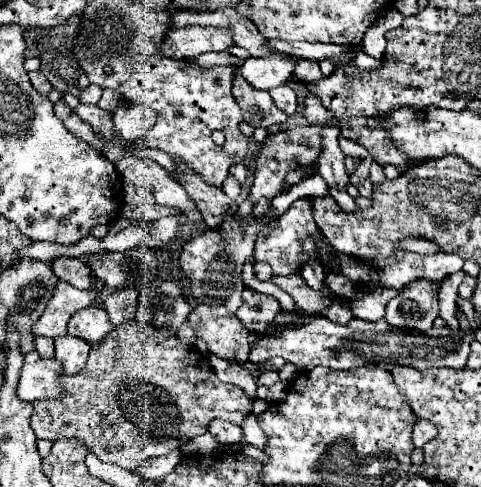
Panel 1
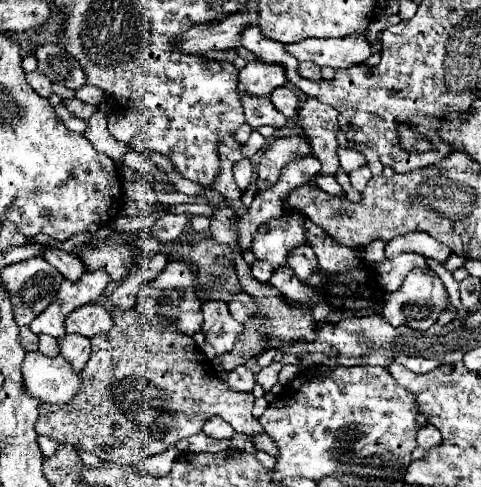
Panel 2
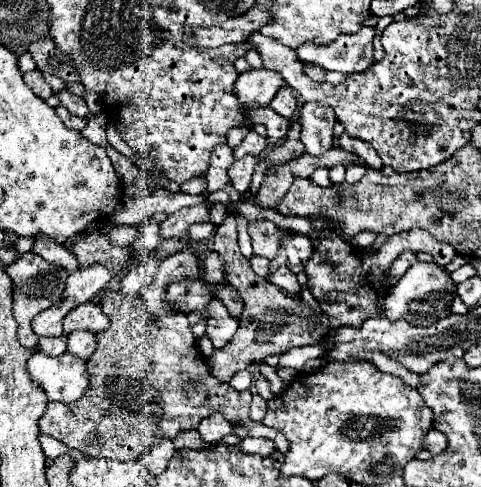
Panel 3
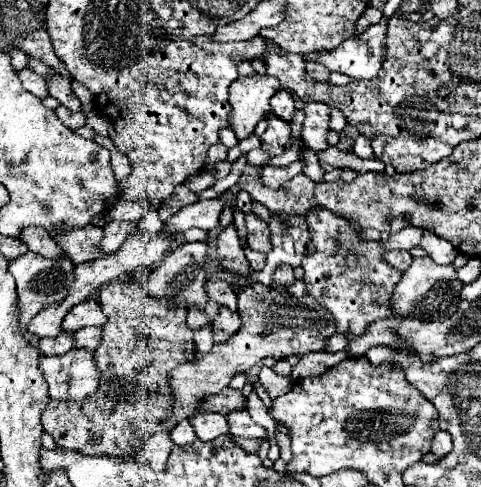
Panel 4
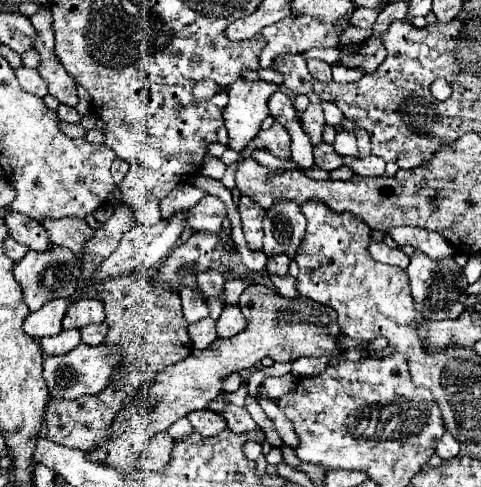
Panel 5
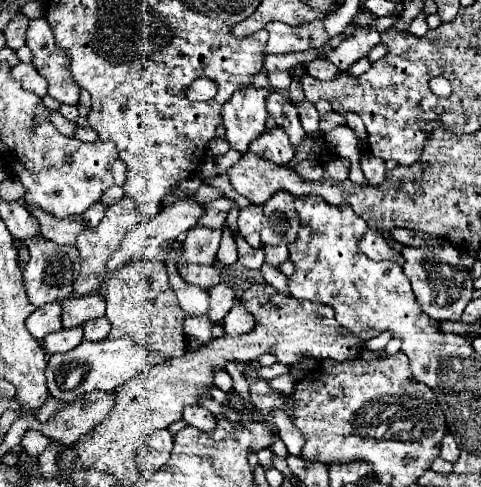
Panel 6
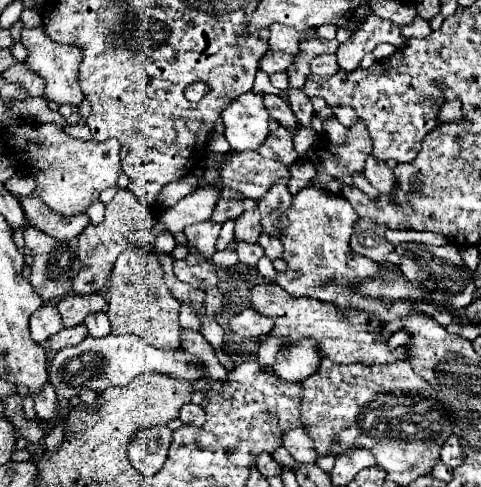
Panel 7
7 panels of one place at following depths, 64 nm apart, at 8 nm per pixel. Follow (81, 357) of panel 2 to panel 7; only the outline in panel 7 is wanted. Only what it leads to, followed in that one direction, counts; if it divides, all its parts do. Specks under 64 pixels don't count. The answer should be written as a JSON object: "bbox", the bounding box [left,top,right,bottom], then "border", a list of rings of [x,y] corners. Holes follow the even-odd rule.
{"bbox":[84,312,110,338],"border":[[[104,312],[88,316],[88,320],[84,320],[84,326],[88,328],[88,334],[96,336],[96,338],[110,334],[110,322],[108,322],[108,316]]]}

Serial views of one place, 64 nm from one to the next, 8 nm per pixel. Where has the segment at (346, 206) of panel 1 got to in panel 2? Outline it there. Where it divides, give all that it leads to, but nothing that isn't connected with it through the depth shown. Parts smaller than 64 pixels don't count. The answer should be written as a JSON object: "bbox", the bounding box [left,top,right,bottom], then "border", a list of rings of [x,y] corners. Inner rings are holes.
{"bbox":[318,174,346,198],"border":[[[318,174],[318,186],[320,186],[324,192],[330,192],[332,196],[346,198],[346,192],[344,192],[342,186],[336,182],[336,178],[324,178],[322,174]]]}

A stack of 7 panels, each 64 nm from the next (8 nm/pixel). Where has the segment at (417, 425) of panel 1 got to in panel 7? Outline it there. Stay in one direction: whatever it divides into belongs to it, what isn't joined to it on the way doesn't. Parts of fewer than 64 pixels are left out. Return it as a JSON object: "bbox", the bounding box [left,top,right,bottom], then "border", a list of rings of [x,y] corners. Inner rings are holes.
{"bbox":[442,434,464,468],"border":[[[454,434],[448,436],[448,440],[444,442],[444,448],[442,448],[442,462],[450,468],[456,468],[462,462],[462,458],[464,458],[464,454],[460,450],[458,438]]]}

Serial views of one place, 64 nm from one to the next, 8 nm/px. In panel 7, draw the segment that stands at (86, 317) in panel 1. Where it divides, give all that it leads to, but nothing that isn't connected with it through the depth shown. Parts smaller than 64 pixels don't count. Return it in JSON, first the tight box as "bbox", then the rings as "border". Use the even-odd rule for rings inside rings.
{"bbox":[58,294,106,328],"border":[[[86,294],[86,296],[66,296],[58,302],[58,310],[66,328],[78,326],[84,322],[86,316],[104,312],[106,300],[100,294]]]}

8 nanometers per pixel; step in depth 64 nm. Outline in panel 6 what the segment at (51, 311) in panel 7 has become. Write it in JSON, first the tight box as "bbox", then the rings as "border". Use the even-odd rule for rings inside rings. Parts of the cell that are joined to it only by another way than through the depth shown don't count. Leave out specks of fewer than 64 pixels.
{"bbox":[26,302,62,340],"border":[[[50,302],[50,304],[44,304],[42,308],[36,308],[28,320],[26,320],[26,328],[28,332],[36,338],[36,340],[42,340],[44,336],[52,334],[52,332],[58,332],[62,328],[62,304],[60,302]]]}

